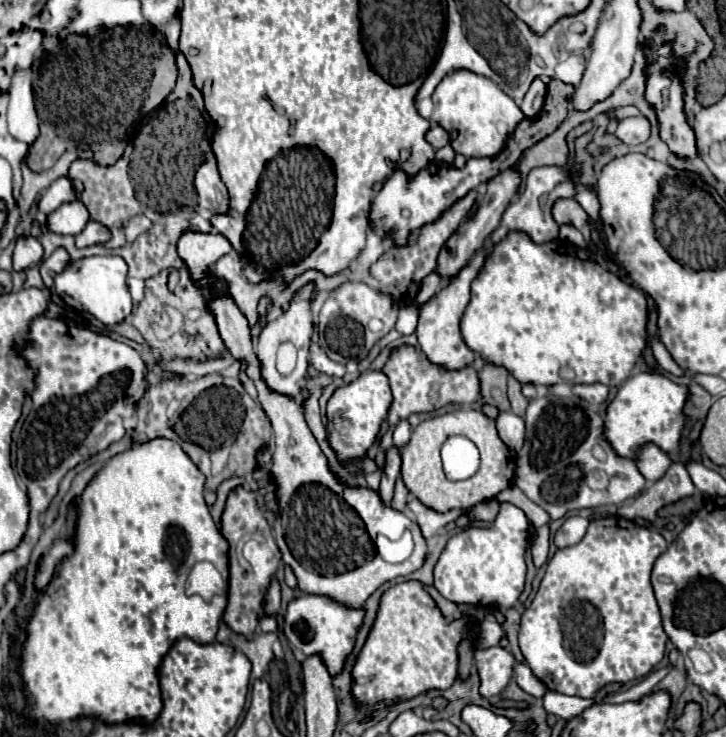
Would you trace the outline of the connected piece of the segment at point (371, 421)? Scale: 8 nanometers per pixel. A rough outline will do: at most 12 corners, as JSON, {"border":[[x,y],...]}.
{"border":[[365,371],[327,403],[339,457],[365,457],[391,405],[381,371]]}

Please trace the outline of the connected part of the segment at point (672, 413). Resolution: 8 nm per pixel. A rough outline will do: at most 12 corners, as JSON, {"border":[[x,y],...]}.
{"border":[[629,377],[605,413],[607,439],[633,459],[643,443],[679,447],[687,389]]}

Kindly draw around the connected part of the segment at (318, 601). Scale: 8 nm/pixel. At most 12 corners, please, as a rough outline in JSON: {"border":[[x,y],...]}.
{"border":[[301,595],[283,633],[337,675],[351,653],[363,609]]}

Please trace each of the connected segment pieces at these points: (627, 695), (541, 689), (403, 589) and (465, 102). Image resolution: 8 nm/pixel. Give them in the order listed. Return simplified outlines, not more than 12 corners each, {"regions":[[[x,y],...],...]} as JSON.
{"regions":[[[670,667],[650,673],[627,691],[606,696],[605,703],[636,701],[668,674]],[[515,665],[515,679],[523,691],[543,697],[547,687],[527,665]],[[389,587],[353,665],[363,721],[457,677],[467,617]],[[455,69],[433,123],[465,157],[495,155],[525,117],[489,77]]]}

